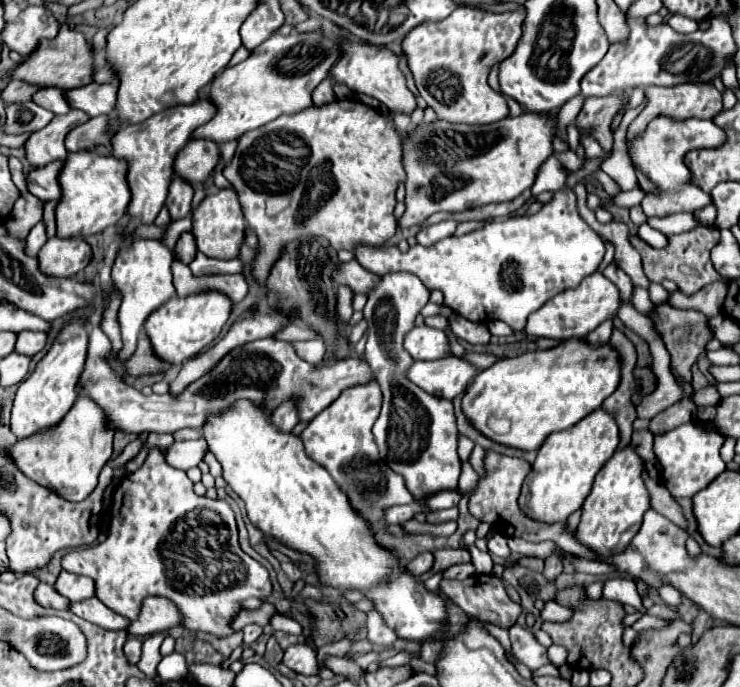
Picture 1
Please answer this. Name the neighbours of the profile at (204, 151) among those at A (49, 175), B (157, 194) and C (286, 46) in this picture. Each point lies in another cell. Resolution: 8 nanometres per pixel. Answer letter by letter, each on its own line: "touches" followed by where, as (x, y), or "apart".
A: apart
B: touches (177, 155)
C: touches (207, 138)

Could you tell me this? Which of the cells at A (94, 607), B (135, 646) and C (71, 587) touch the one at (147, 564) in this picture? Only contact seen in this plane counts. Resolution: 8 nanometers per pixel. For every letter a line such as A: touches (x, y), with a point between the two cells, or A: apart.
A: touches (111, 609)
B: apart
C: touches (83, 575)

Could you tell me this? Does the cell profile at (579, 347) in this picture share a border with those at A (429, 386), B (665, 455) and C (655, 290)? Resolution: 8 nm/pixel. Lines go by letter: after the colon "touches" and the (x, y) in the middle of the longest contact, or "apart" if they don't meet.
A: touches (470, 382)
B: apart
C: apart

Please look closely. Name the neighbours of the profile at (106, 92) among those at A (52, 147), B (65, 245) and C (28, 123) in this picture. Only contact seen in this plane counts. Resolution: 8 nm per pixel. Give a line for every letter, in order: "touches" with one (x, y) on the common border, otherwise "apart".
A: touches (82, 111)
B: apart
C: apart

